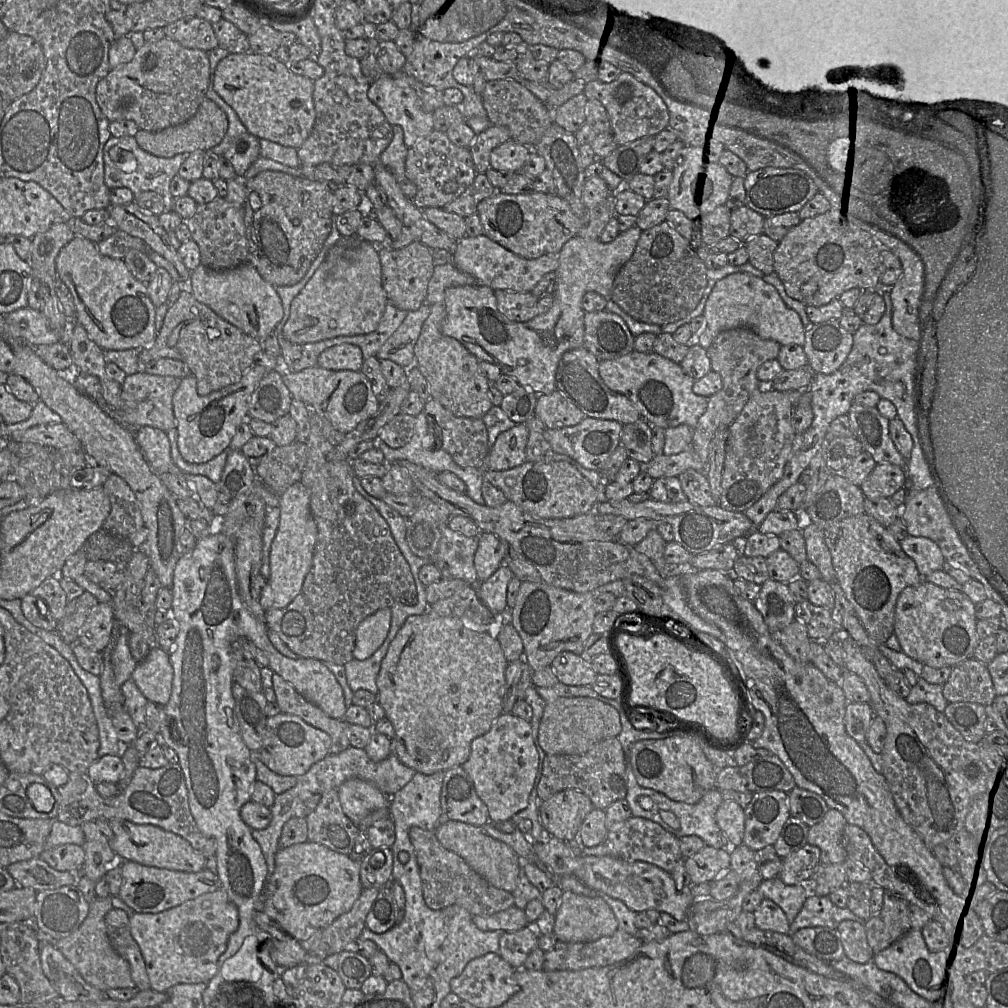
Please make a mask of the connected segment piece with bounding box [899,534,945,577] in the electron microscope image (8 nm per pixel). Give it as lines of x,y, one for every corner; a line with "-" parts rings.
907,534
899,542
903,551
915,562
921,576
943,569
944,556
931,539

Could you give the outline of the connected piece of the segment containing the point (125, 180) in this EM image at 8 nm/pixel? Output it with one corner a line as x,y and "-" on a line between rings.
111,136
104,145
104,182
110,189
126,187
134,195
154,191
163,197
165,211
174,209
174,197
170,193
170,182
178,174
180,166
189,154
177,154
171,158
154,156
144,151
133,136

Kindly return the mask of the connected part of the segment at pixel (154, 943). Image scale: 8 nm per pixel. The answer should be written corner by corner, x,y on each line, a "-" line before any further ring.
219,888
159,913
133,912
129,916
130,933
143,955
151,990
166,992
177,984
208,983
217,972
217,963
225,952
229,937
239,926
238,910
227,892

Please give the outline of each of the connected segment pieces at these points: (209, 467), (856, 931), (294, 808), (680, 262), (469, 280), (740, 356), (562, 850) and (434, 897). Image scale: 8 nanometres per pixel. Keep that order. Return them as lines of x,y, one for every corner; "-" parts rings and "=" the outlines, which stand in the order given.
173,428
166,432
171,446
171,458
178,468
190,475
202,475
210,479
213,483
220,482
224,470
229,450
223,451
220,455
204,464
193,464
185,461
179,452
177,445
177,429
=
844,920
836,928
845,956
857,963
872,961
874,956
874,952
867,942
864,924
860,921
=
351,746
339,754
329,753
325,758
313,764
304,775
298,776
298,777
283,776
273,772
261,760
259,760
256,757
256,755
254,755
253,752
251,752
251,760
256,766
256,780
261,781
265,783
266,785
268,785
269,787
271,787
274,793
276,794
273,806
270,808
271,810
270,824
262,830
252,829
251,831
254,840
258,842
258,844
261,847
262,854
267,864
266,883
270,880
270,877
272,876
274,868
275,868
275,855
278,849
280,848
279,838
281,835
283,825
289,819
293,817
305,818
307,816
305,800
307,800
309,797
311,797
314,794
322,795
324,792
329,791
331,789
338,790
339,787
345,781
349,779
357,778
357,779
370,782
371,784
376,786
380,791
382,791
384,794
386,794
387,796
391,798
396,792
398,792
401,788
403,788
412,779
413,775
416,773
414,769
405,766
394,753
391,753
386,759
382,761
373,762
367,756
367,753
364,748
360,749
360,748
355,748
=
664,221
641,231
632,256
615,276
611,300
637,321
668,324
697,306
707,284
706,270
693,247
=
437,262
428,282
425,302
430,305
443,303
447,288
465,285
480,284
475,277
460,271
453,263
=
740,327
720,332
710,346
706,349
713,371
720,374
723,386
720,391
708,397
708,405
705,412
699,418
693,428
693,437
690,448
697,454
699,459
707,465
709,459
709,445
718,428
728,427
739,415
751,395
763,385
758,377
757,370
761,364
768,360
777,359
781,345
770,339
763,339
749,328
=
545,837
541,842
532,844
534,857
536,859
536,862
534,863
550,875
551,879
553,876
563,877
571,875
589,888
602,892
614,899
621,900
629,909
636,913
655,909
660,913
666,912
670,914
676,920
687,920
688,910
694,902
694,897
691,893
690,887
678,889
676,882
670,873
654,864
642,861
627,862
615,856
582,856
580,854
573,853
567,842
555,837
=
412,827
409,831
420,869
423,898
432,910
457,905
473,916
489,916
514,906
513,894
497,889
476,873
463,858
442,846
434,831

